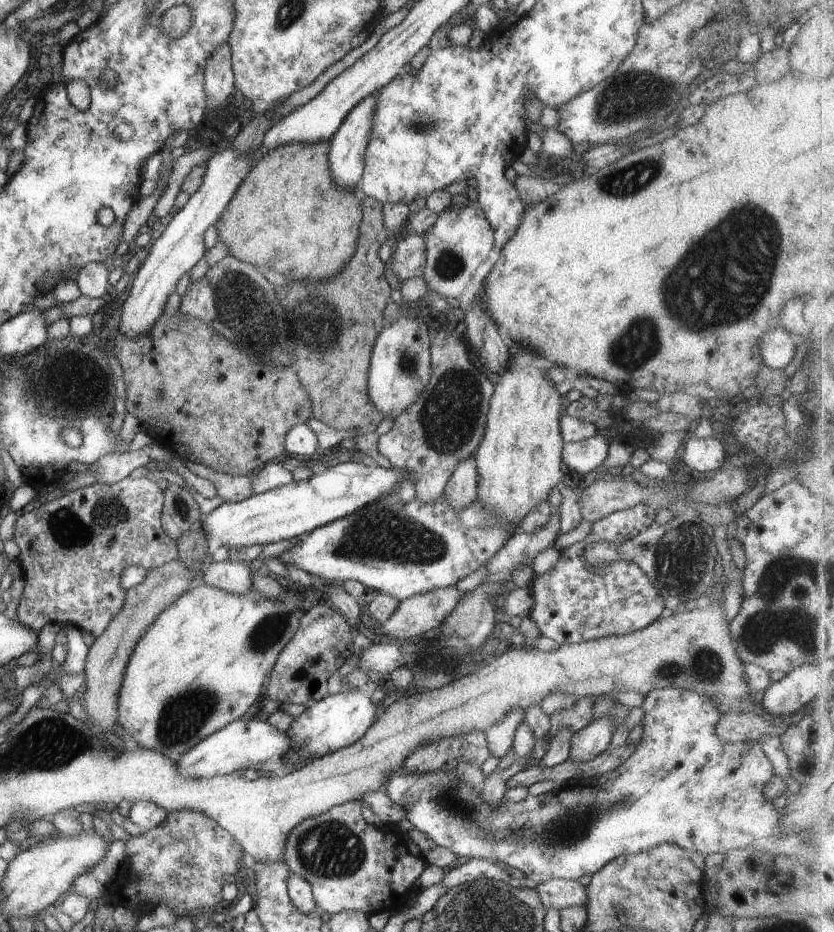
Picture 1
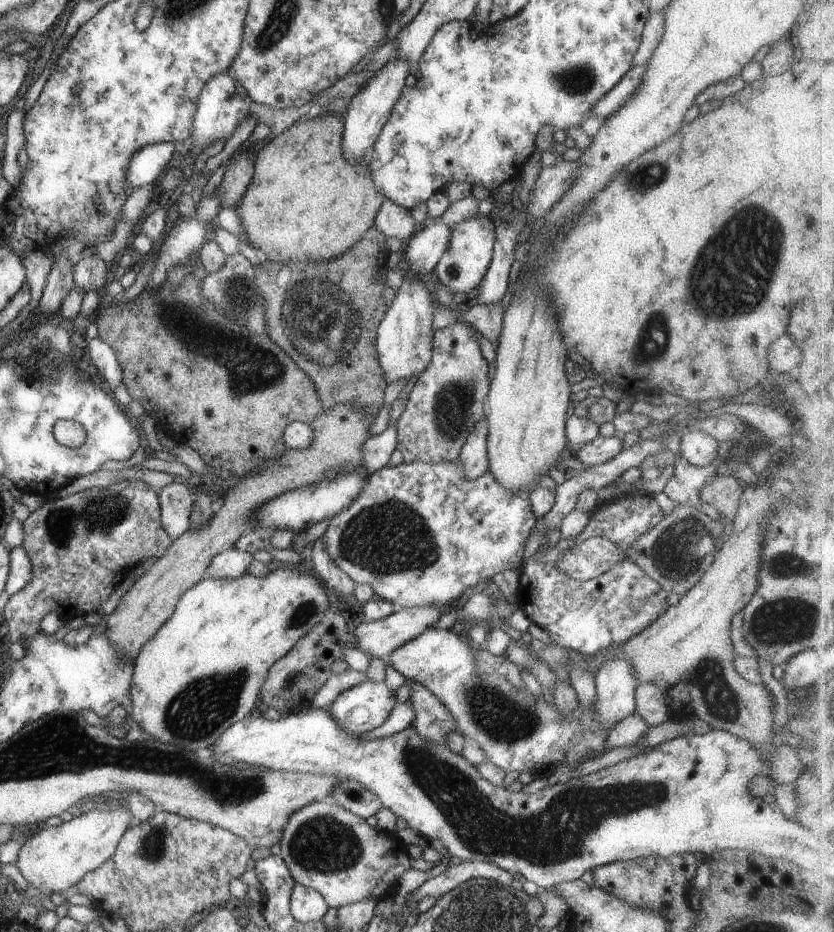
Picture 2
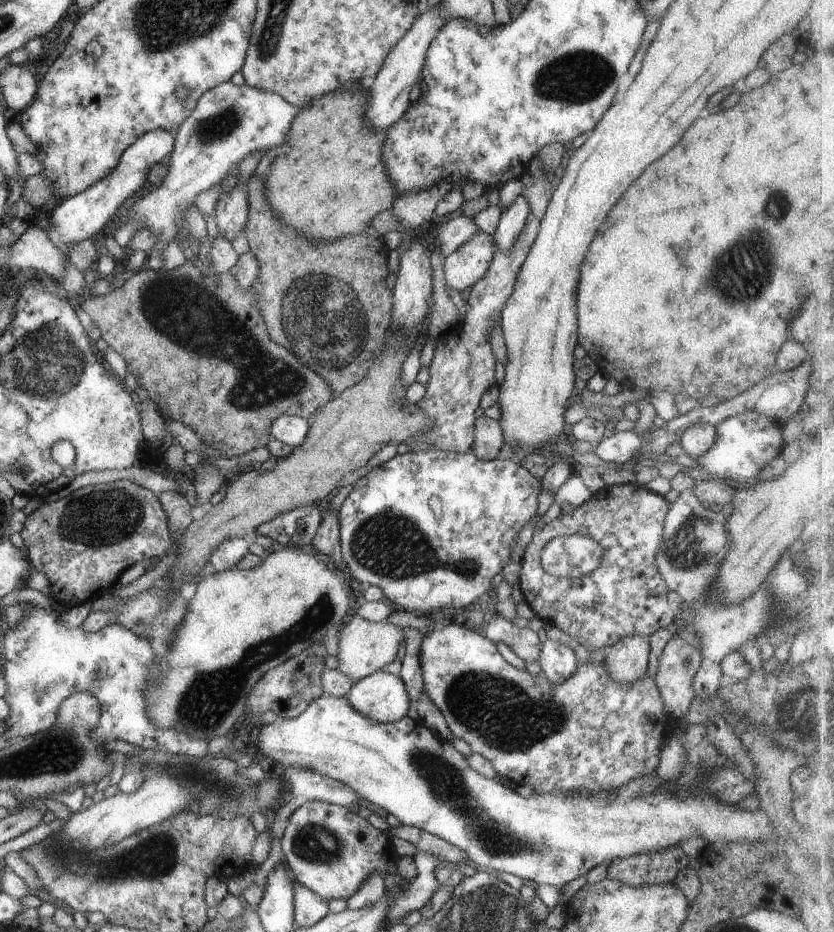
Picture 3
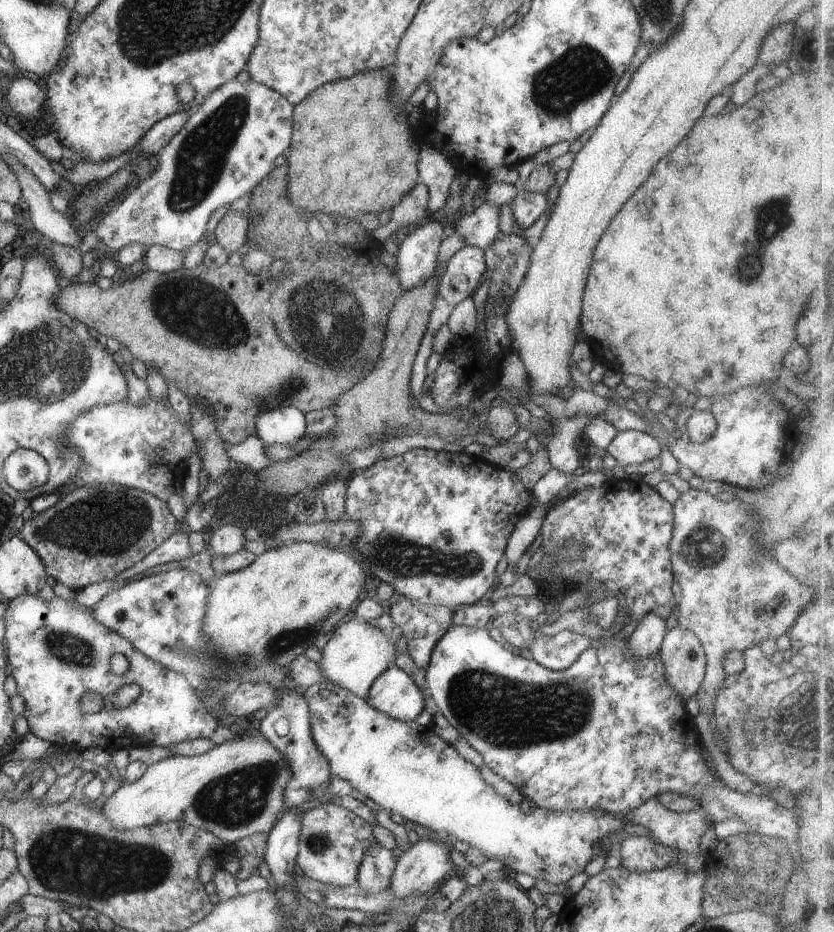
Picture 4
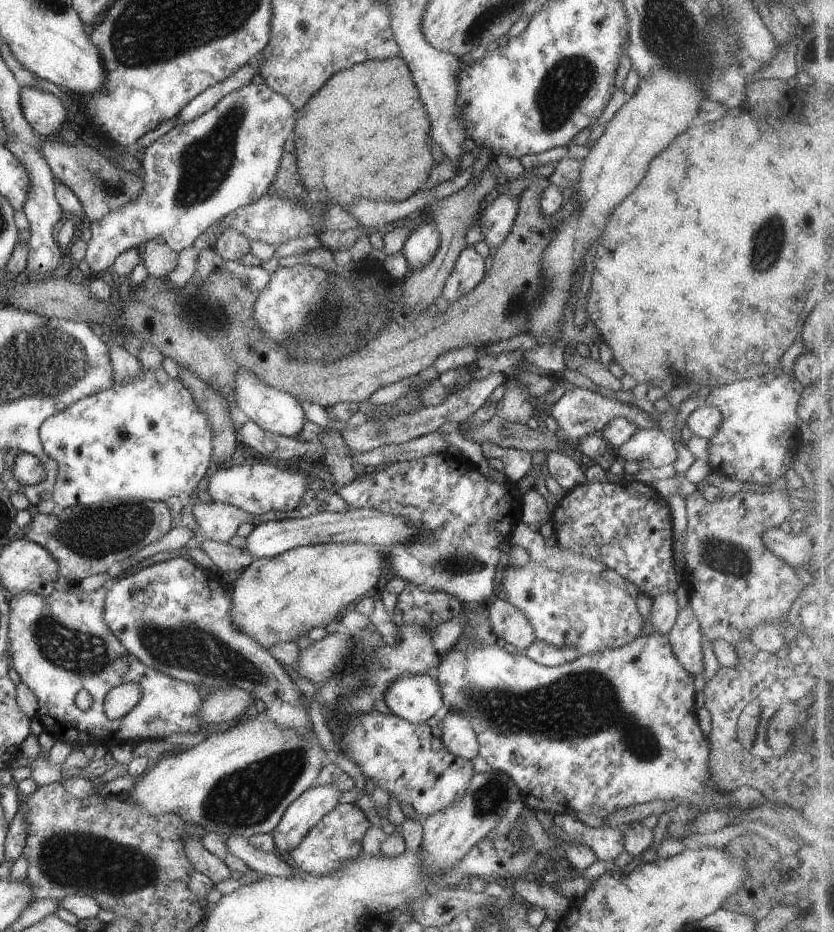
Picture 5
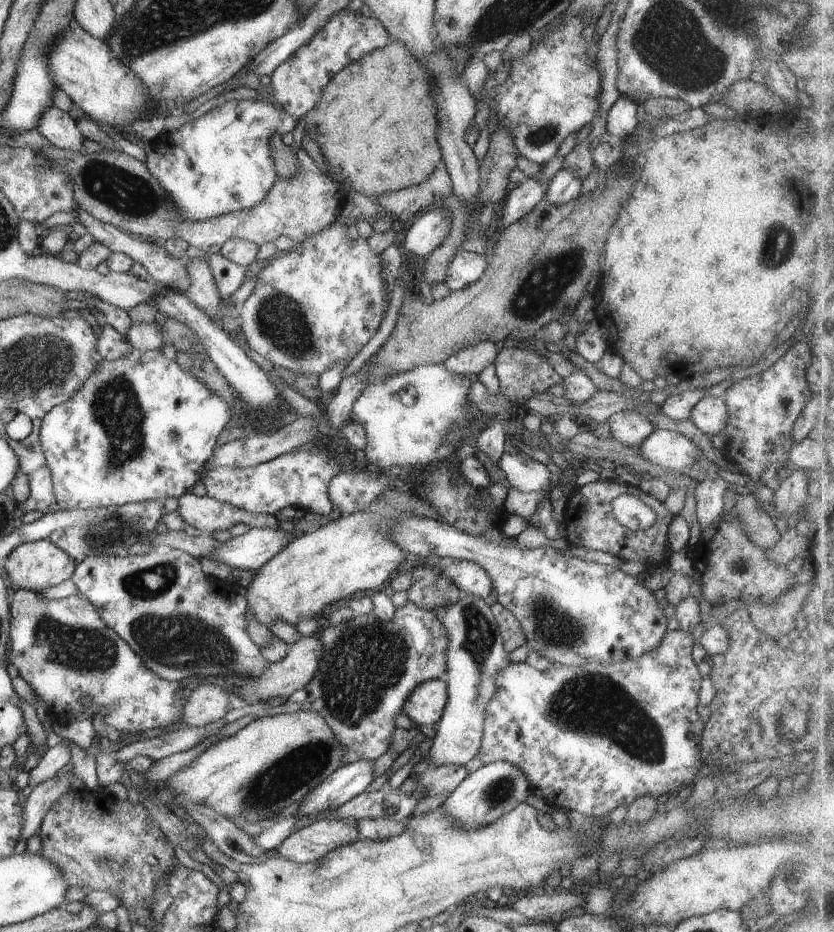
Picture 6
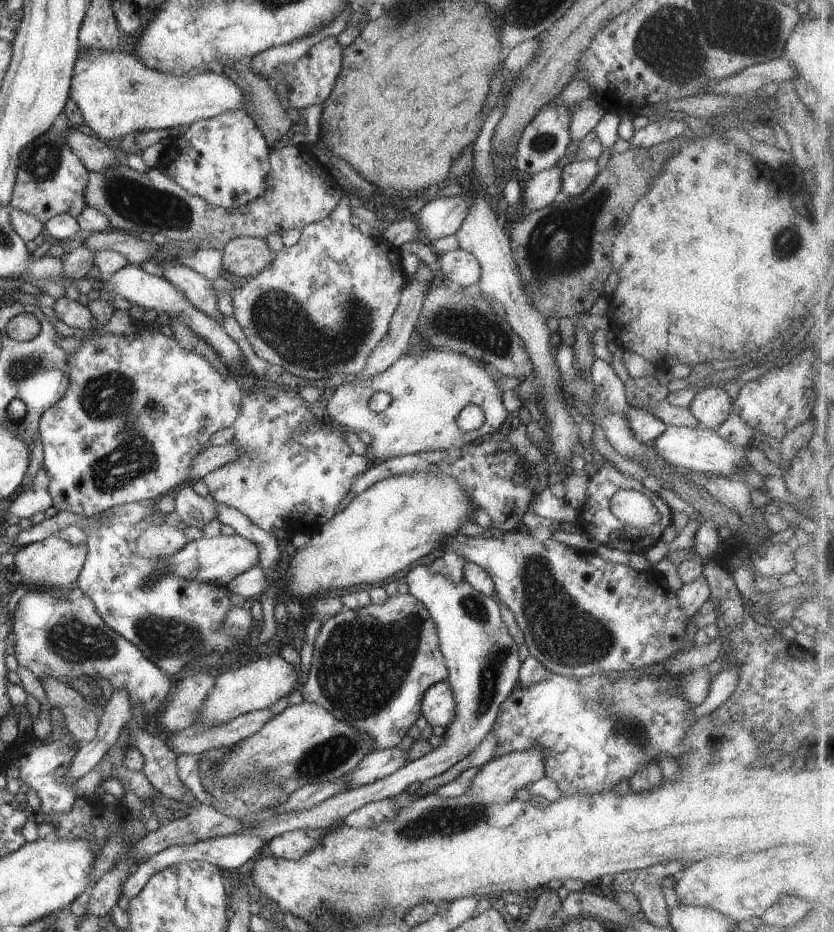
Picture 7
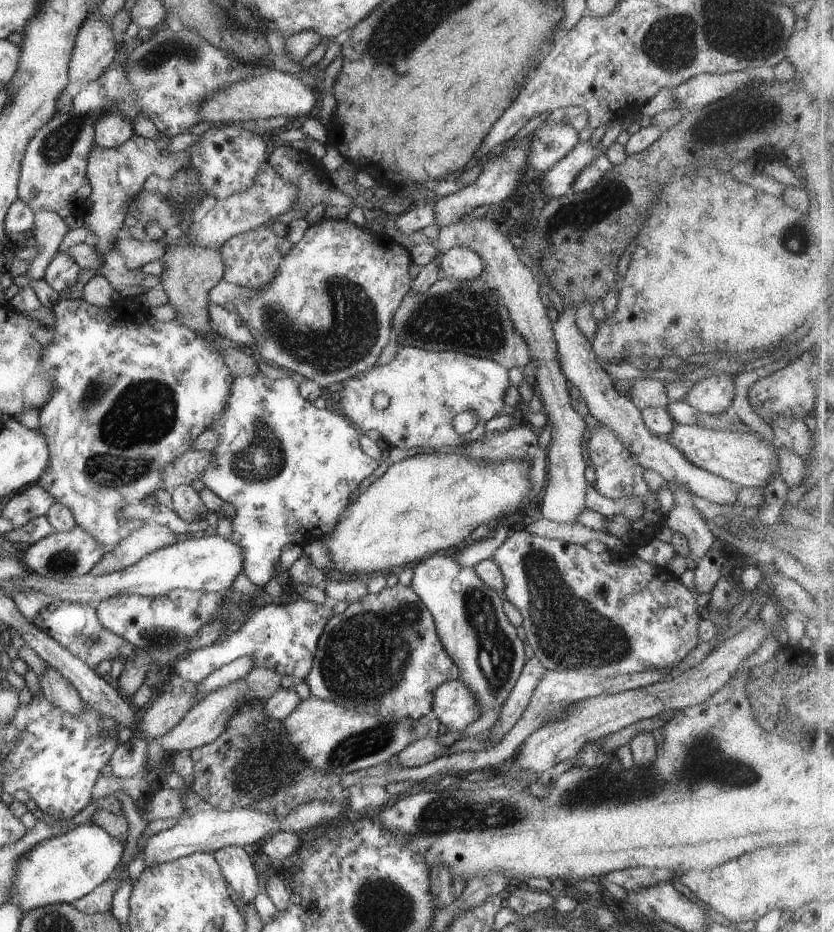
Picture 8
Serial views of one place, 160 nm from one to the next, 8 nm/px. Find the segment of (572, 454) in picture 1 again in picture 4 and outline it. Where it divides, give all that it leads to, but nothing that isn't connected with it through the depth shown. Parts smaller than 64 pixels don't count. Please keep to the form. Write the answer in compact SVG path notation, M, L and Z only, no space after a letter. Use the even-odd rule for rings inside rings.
M637 430L619 432L605 448L617 464L625 467L628 464L640 464L658 457L661 441L648 433Z

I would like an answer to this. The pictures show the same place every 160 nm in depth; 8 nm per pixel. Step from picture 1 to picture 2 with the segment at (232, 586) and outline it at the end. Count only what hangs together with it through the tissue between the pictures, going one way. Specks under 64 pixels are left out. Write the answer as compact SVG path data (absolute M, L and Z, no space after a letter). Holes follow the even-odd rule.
M231 547L215 556L207 572L211 578L240 578L248 573L248 566L252 560L253 555L250 552Z

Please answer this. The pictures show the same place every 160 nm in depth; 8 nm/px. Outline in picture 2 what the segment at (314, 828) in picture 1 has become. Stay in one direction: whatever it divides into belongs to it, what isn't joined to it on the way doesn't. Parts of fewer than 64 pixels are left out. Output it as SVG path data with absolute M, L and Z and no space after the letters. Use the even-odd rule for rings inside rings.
M315 801L296 810L282 830L280 840L280 857L296 884L316 890L328 904L329 908L340 909L346 904L353 904L376 898L378 901L395 895L400 876L407 870L414 869L428 872L435 865L423 859L412 860L408 856L407 845L394 834L372 828L364 818L348 812L331 801Z

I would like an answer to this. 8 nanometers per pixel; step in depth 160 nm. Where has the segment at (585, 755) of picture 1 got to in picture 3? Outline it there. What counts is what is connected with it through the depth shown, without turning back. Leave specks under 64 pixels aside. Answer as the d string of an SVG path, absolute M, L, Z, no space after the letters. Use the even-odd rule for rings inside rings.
M634 635L605 648L608 674L623 685L634 684L647 674L650 645L647 638Z

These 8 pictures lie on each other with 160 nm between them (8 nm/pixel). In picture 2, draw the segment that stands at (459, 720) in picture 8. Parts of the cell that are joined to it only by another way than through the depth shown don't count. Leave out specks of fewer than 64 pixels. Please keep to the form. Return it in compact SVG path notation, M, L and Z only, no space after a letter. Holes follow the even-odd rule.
M367 679L342 692L327 710L346 732L361 736L382 726L396 703L396 691L385 682Z

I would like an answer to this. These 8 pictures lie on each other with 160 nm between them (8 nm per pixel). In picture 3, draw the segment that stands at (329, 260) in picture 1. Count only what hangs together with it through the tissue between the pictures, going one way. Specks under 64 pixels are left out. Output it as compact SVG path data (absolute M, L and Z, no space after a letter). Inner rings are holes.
M366 87L360 91L346 91L339 93L337 90L332 93L313 98L310 104L306 107L300 108L299 113L294 117L292 124L283 141L271 152L272 163L269 168L269 173L264 176L263 192L268 201L271 212L278 216L278 220L287 227L294 229L301 237L314 243L323 243L324 241L336 241L344 237L351 237L354 235L361 235L371 226L373 218L380 214L380 211L391 210L396 198L396 193L390 179L387 177L385 166L382 162L382 145L385 139L384 132L368 130L363 121L363 114L366 110L367 100L371 100L371 96L367 96Z

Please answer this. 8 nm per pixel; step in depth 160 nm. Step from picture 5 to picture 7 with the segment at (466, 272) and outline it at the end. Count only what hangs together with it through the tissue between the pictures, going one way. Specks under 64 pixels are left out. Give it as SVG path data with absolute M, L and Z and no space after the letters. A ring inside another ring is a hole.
M458 249L438 255L443 275L448 283L467 288L479 282L481 267L478 260L464 250Z

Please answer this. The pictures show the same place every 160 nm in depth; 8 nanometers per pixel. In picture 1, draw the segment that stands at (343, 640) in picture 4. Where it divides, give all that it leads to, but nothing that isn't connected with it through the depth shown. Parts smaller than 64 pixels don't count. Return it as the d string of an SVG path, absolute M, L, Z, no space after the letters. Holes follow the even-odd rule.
M450 586L450 588L436 588L436 590L426 592L426 594L416 594L412 598L402 600L402 602L399 602L398 609L394 610L394 613L386 622L376 624L377 627L373 633L386 636L389 640L396 638L398 642L404 642L406 639L410 640L410 638L420 638L427 631L442 626L446 616L458 606L458 602L460 602L464 593L455 586Z

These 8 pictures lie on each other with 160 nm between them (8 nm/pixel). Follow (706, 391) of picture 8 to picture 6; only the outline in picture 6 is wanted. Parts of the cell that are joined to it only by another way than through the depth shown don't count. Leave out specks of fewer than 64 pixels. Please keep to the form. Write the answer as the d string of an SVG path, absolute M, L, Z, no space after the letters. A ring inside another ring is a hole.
M707 396L691 410L690 419L704 434L716 436L724 432L728 424L728 409L724 398Z

